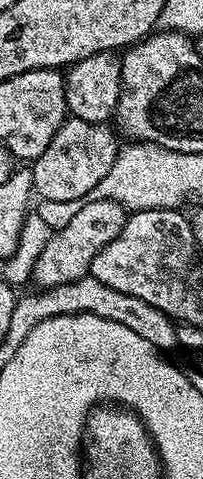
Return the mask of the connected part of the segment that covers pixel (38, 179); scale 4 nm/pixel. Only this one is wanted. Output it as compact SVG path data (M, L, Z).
M70 116L55 131L55 139L47 143L47 151L32 162L33 193L40 200L66 202L82 199L115 163L119 148L118 134L108 124L87 123L87 119Z

